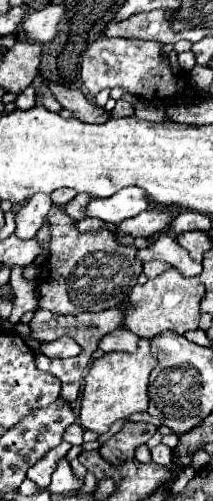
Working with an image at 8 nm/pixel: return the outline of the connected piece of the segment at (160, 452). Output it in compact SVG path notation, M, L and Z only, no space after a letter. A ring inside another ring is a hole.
M159 444L151 448L151 458L161 466L171 466L171 448L167 448L165 444Z

